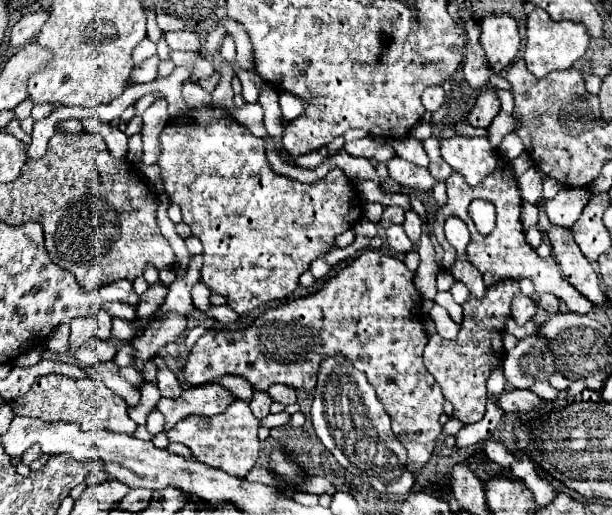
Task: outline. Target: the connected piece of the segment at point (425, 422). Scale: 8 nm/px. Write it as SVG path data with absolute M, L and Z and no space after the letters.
M368 248L352 264L344 266L334 278L330 278L322 290L304 298L284 300L282 304L266 310L266 314L256 318L246 330L208 330L202 334L192 346L178 378L186 386L202 386L232 374L242 376L250 382L252 390L260 392L266 392L272 384L286 384L304 392L314 392L316 372L324 356L344 354L376 388L376 396L392 420L392 432L408 452L406 468L416 472L430 460L442 434L438 418L442 416L444 396L434 376L422 364L426 344L428 334L422 326L422 296L414 286L414 272L408 270L400 258Z

